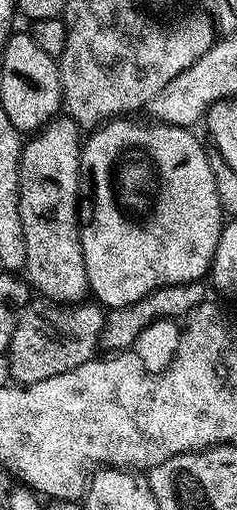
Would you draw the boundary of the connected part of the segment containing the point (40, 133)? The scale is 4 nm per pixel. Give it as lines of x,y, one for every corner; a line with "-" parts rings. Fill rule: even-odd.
56,115
42,129
30,134
19,151
19,218
25,241
23,269
30,288
34,292
36,289
40,298
56,303
79,303
89,293
79,239
79,133
81,127
74,119

